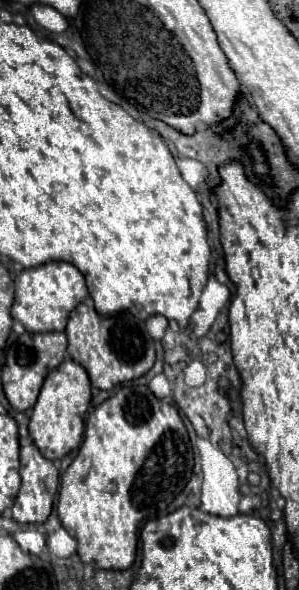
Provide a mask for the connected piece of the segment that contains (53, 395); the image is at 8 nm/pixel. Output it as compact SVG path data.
M68 358L64 364L60 364L60 368L52 370L46 376L38 402L30 416L30 438L40 448L44 458L48 460L64 458L68 452L76 450L82 444L84 416L90 406L90 398L92 398L92 386L88 372L74 360Z

